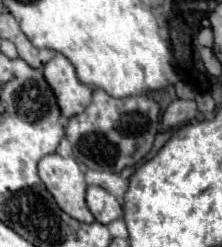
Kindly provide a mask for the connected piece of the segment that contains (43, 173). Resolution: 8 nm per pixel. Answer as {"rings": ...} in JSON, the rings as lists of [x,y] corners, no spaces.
{"rings":[[[56,152],[48,154],[38,162],[38,176],[68,216],[80,222],[94,222],[94,216],[84,200],[84,170],[74,158],[62,158]]]}

